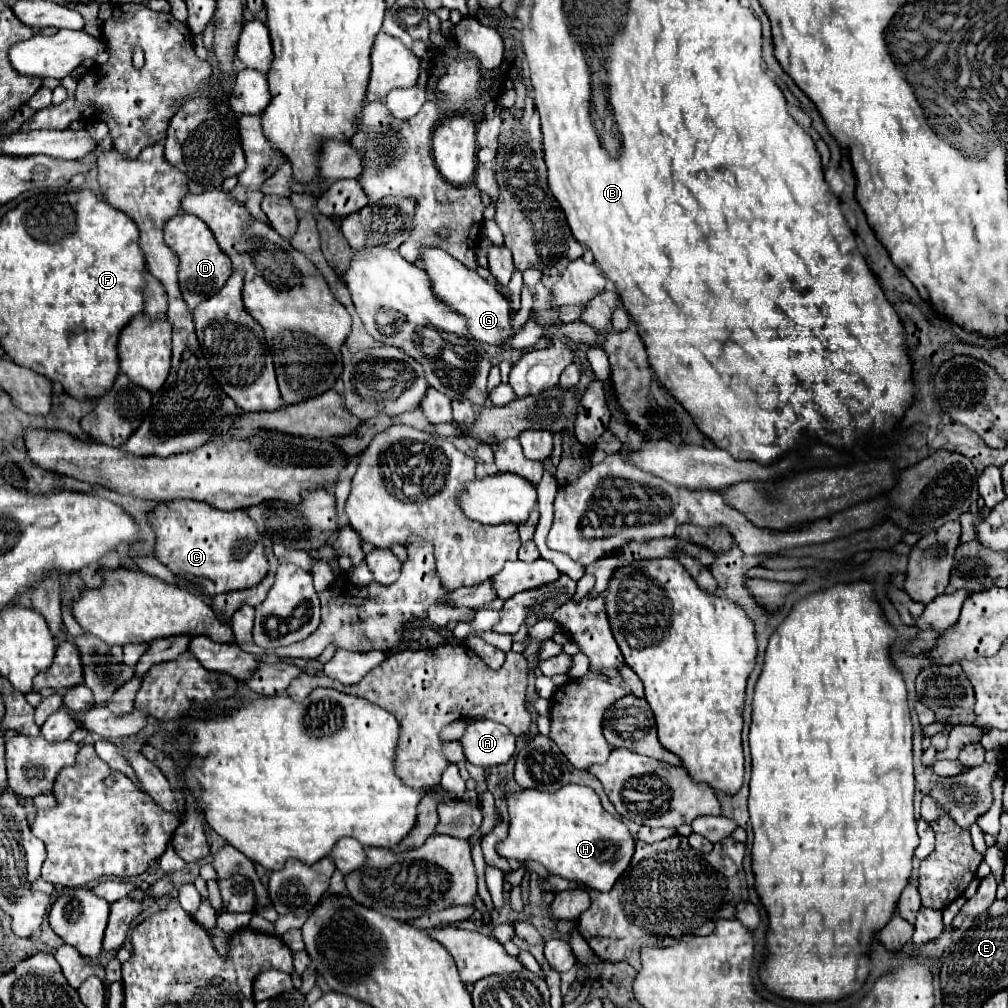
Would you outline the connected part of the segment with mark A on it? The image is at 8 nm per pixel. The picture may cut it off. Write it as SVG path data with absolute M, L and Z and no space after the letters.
M479 719L475 723L469 721L461 743L467 761L481 767L507 763L515 753L513 733L505 725L487 719Z

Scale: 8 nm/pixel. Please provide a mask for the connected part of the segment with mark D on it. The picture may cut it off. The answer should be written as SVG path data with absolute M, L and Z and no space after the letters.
M179 213L173 219L169 219L165 225L165 241L179 257L179 287L189 309L195 309L199 303L219 293L229 275L233 273L229 255L221 251L211 229L195 215Z

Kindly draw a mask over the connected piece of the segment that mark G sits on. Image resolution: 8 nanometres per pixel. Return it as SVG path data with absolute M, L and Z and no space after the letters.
M421 247L421 255L415 261L415 265L425 269L425 273L429 275L431 291L435 293L435 297L443 305L447 305L449 309L467 319L467 331L475 341L501 347L513 335L507 299L487 279L479 277L473 269L467 269L461 261L457 261L439 247Z

